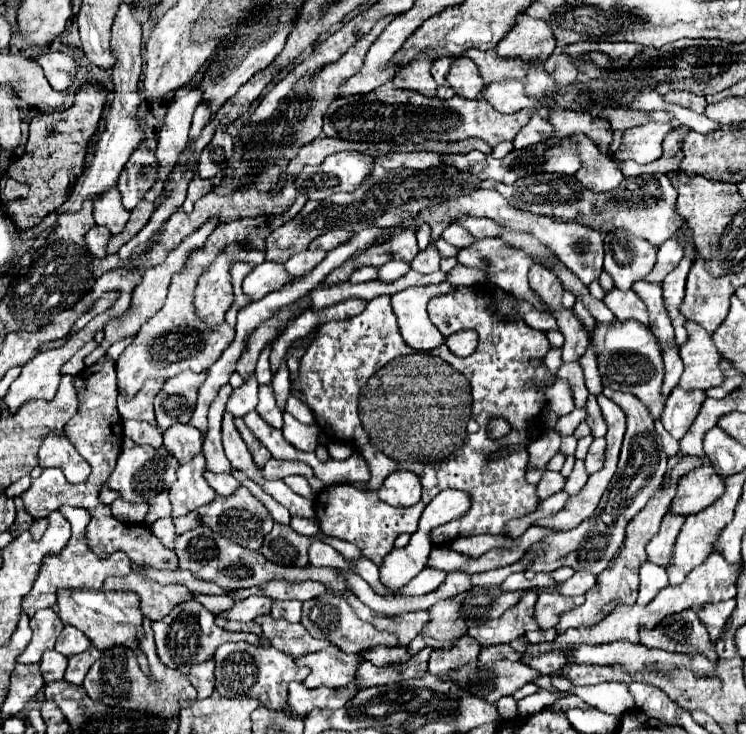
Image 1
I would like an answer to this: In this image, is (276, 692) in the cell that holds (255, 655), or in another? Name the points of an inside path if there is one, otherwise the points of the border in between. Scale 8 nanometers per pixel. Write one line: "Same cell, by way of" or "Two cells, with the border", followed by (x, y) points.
Same cell, by way of (272, 671)

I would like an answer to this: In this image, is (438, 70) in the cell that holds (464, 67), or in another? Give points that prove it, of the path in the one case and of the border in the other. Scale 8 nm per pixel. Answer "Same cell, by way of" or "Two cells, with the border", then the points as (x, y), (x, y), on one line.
Two cells, with the border (446, 84), (446, 76), (448, 76), (448, 74), (450, 73), (450, 66), (452, 65), (453, 58)

